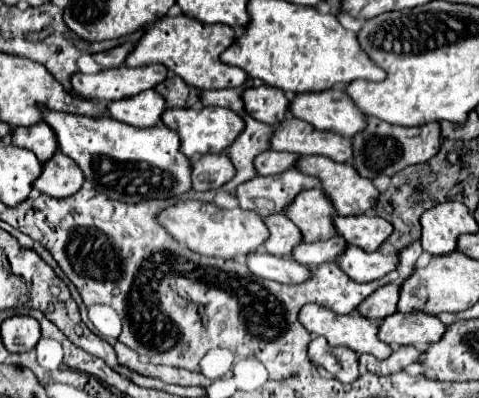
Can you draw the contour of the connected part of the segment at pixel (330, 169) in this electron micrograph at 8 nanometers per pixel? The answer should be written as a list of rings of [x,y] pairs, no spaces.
[[[305,155],[305,157],[299,157],[297,159],[297,165],[295,165],[301,173],[305,175],[313,175],[321,181],[321,189],[323,193],[329,197],[329,201],[333,203],[335,211],[339,215],[361,215],[365,213],[367,209],[371,209],[377,201],[377,195],[379,191],[373,187],[373,183],[365,177],[361,177],[357,173],[357,169],[353,169],[353,165],[349,163],[337,163],[329,157],[319,157],[319,155]]]

